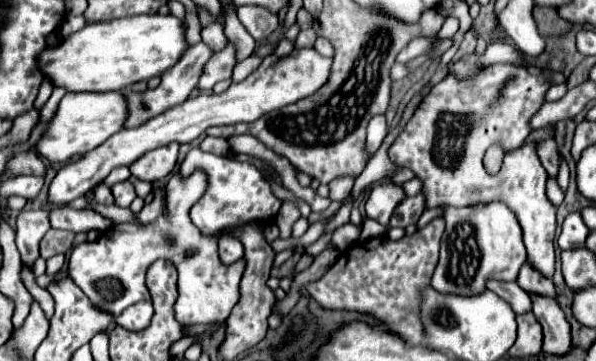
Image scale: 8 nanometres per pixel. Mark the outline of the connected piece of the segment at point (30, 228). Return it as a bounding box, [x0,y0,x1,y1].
[16,209,50,271]

